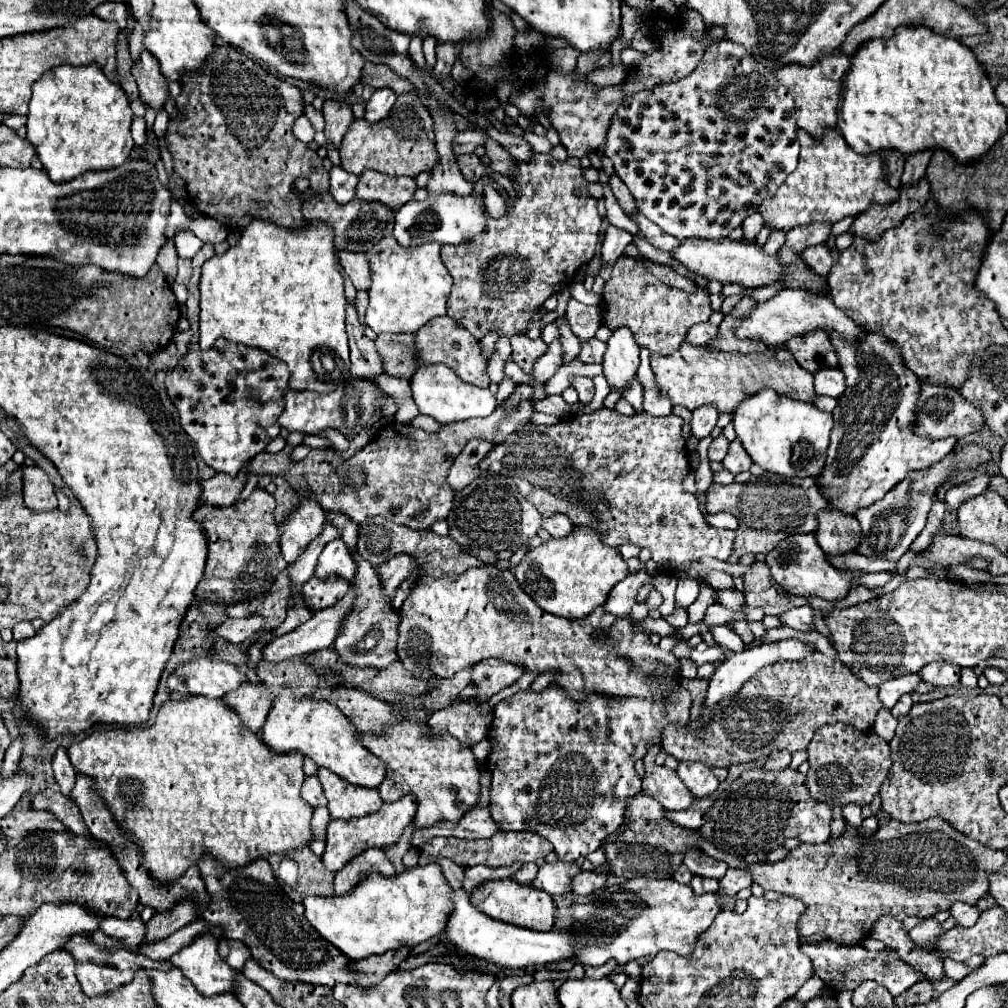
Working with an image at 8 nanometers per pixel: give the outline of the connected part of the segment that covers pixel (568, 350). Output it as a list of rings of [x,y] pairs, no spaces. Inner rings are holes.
[[[561,317],[561,319],[557,319],[559,321],[559,329],[561,329],[561,345],[565,347],[565,351],[563,351],[563,361],[565,363],[569,363],[569,361],[575,361],[577,359],[577,355],[579,355],[579,347],[581,347],[581,341],[571,333],[571,329],[567,327],[567,321],[565,321],[565,317]]]

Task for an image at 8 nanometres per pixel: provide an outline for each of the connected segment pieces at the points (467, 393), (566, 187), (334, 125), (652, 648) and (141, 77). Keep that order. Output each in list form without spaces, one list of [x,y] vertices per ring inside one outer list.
[[[441,363],[419,367],[411,377],[411,389],[413,389],[413,399],[419,407],[419,413],[433,417],[441,425],[465,421],[471,417],[487,417],[495,411],[495,397],[489,389],[481,389],[471,383],[465,383],[455,375],[453,369]]]
[[[533,153],[533,159],[527,161],[527,163],[517,163],[517,175],[513,175],[513,185],[511,185],[511,191],[515,191],[517,199],[511,201],[507,199],[505,205],[507,205],[507,215],[501,217],[501,219],[493,219],[487,215],[487,223],[485,223],[485,235],[479,235],[477,239],[469,239],[469,243],[459,243],[459,245],[441,245],[443,249],[443,263],[445,267],[449,269],[451,277],[453,277],[453,291],[451,291],[451,297],[447,301],[447,315],[451,319],[455,319],[457,323],[461,323],[467,331],[471,331],[471,335],[475,339],[483,339],[487,333],[495,331],[499,333],[499,337],[513,337],[513,335],[521,335],[521,333],[527,333],[529,329],[529,321],[531,317],[535,315],[535,311],[543,305],[543,301],[551,295],[557,295],[561,289],[565,289],[567,285],[573,283],[575,279],[575,273],[579,271],[581,265],[589,263],[595,255],[595,249],[597,249],[597,243],[599,243],[599,233],[601,233],[601,217],[597,213],[597,199],[589,195],[589,189],[587,189],[587,179],[583,177],[583,171],[581,171],[581,165],[579,165],[579,159],[573,159],[569,157],[567,161],[557,161],[553,159],[549,153]]]
[[[327,101],[323,107],[323,117],[325,117],[325,135],[327,135],[327,157],[331,159],[333,165],[341,165],[339,161],[339,145],[341,139],[345,137],[345,131],[349,129],[349,123],[353,123],[353,113],[351,107],[345,103],[337,101]]]
[[[495,565],[471,567],[463,575],[459,575],[455,581],[449,577],[439,577],[439,579],[423,577],[413,587],[409,599],[403,603],[399,613],[401,613],[401,623],[399,623],[397,655],[405,671],[419,681],[429,681],[433,677],[445,679],[483,659],[495,657],[495,659],[519,665],[525,671],[535,671],[535,673],[555,671],[553,683],[561,687],[569,695],[569,699],[575,699],[577,703],[587,701],[587,695],[591,693],[599,693],[603,697],[655,699],[655,693],[645,683],[645,679],[649,675],[655,675],[659,665],[667,665],[673,671],[671,679],[663,681],[661,695],[667,697],[667,693],[675,685],[679,685],[679,675],[681,675],[679,659],[673,653],[659,649],[659,645],[653,645],[649,641],[649,633],[643,631],[639,625],[635,625],[633,621],[617,619],[615,615],[609,615],[603,607],[597,607],[585,619],[563,619],[563,617],[545,613],[519,587],[511,571],[501,571]]]
[[[143,51],[139,63],[133,67],[133,77],[139,85],[141,101],[147,107],[153,107],[155,111],[163,109],[165,101],[169,99],[169,89],[167,89],[167,79],[163,77],[159,69],[157,59],[149,55],[147,51]]]

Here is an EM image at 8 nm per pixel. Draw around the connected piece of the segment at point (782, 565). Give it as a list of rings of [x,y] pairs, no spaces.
[[[791,535],[791,537],[783,539],[773,551],[767,553],[765,563],[769,565],[775,583],[777,583],[785,593],[789,593],[789,595],[803,595],[803,597],[813,597],[813,595],[815,595],[815,597],[821,597],[821,599],[827,599],[827,601],[837,601],[837,599],[843,599],[843,597],[847,595],[849,583],[851,583],[853,579],[857,579],[857,577],[853,577],[849,571],[837,571],[837,569],[829,563],[829,557],[821,551],[821,547],[819,547],[815,535]]]

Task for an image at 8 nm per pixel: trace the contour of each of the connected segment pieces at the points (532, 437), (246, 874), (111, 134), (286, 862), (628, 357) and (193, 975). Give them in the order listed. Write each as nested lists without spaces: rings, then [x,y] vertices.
[[[611,409],[569,413],[557,425],[527,423],[521,431],[509,435],[505,443],[495,445],[489,455],[481,459],[479,469],[515,479],[521,495],[525,495],[525,499],[529,499],[543,517],[563,513],[575,527],[591,527],[597,531],[607,547],[633,543],[651,549],[653,561],[669,571],[685,561],[701,559],[703,555],[727,561],[733,553],[735,531],[707,525],[699,511],[697,497],[687,493],[681,485],[691,471],[687,447],[681,437],[681,425],[683,419],[677,415],[653,417],[639,413],[625,417]]]
[[[205,855],[197,865],[213,899],[209,909],[203,913],[203,919],[213,925],[221,925],[227,939],[243,941],[249,947],[253,959],[257,959],[257,963],[267,971],[271,971],[279,979],[327,987],[357,981],[355,971],[349,967],[351,959],[347,959],[345,955],[341,955],[341,951],[337,951],[337,947],[321,939],[321,935],[305,919],[303,905],[291,901],[285,895],[279,881],[271,873],[267,859],[257,859],[237,869],[221,869],[217,867],[215,859],[209,859],[209,855]]]
[[[61,65],[47,71],[33,85],[27,139],[35,147],[49,179],[65,183],[85,171],[107,171],[123,165],[133,149],[131,121],[129,99],[97,65]]]
[[[283,859],[279,865],[279,879],[285,881],[287,885],[295,885],[297,883],[297,863],[293,859]]]
[[[625,327],[613,331],[613,335],[609,337],[603,367],[609,387],[623,395],[635,379],[639,367],[639,345]]]
[[[199,935],[191,945],[183,947],[173,959],[169,959],[203,997],[235,991],[237,969],[229,967],[217,955],[217,943],[219,941],[211,935]]]

